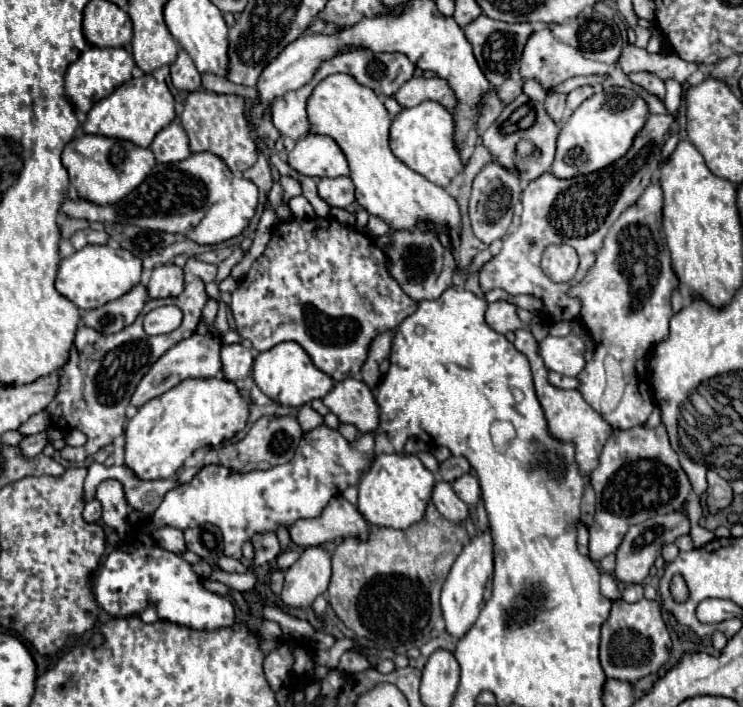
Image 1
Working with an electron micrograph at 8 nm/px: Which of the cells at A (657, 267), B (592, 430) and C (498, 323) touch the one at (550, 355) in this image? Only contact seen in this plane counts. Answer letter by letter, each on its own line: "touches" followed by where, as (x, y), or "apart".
A: touches (583, 327)
B: touches (541, 358)
C: apart

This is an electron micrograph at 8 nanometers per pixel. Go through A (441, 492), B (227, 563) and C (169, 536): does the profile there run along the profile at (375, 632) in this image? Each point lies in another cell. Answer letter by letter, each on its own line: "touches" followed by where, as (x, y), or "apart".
A: touches (444, 516)
B: apart
C: apart

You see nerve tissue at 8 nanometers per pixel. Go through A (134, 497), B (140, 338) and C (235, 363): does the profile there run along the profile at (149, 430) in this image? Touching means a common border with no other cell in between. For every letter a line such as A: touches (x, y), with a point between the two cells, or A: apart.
A: touches (145, 479)
B: touches (124, 426)
C: touches (227, 380)

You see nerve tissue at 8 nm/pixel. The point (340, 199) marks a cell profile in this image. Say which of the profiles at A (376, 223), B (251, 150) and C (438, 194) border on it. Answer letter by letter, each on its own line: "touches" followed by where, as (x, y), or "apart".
A: apart
B: apart
C: touches (353, 186)

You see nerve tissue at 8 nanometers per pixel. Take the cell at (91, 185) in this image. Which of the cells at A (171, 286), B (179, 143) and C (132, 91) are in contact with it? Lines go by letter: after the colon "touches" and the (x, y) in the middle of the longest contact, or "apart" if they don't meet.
A: apart
B: touches (153, 155)
C: touches (117, 139)

